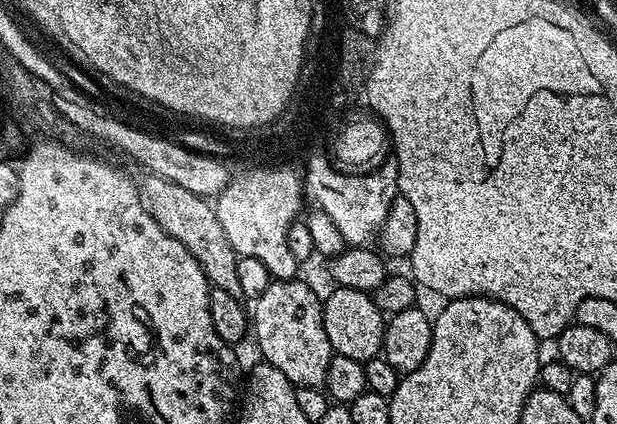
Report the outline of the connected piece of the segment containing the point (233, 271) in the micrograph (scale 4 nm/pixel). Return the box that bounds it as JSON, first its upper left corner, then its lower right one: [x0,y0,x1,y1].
[136,173,244,300]

